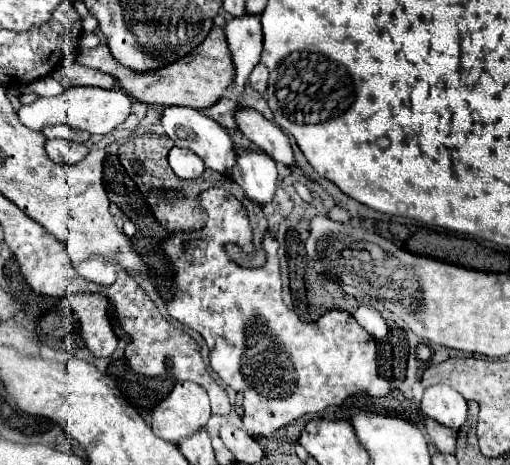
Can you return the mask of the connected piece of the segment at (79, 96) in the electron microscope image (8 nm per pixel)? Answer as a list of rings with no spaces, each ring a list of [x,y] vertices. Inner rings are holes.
[[[73,87],[65,89],[57,97],[41,97],[29,105],[21,105],[17,111],[23,125],[41,131],[47,125],[67,123],[73,129],[87,131],[91,135],[107,135],[117,125],[121,125],[131,113],[131,97],[121,89],[101,89],[101,87]]]

